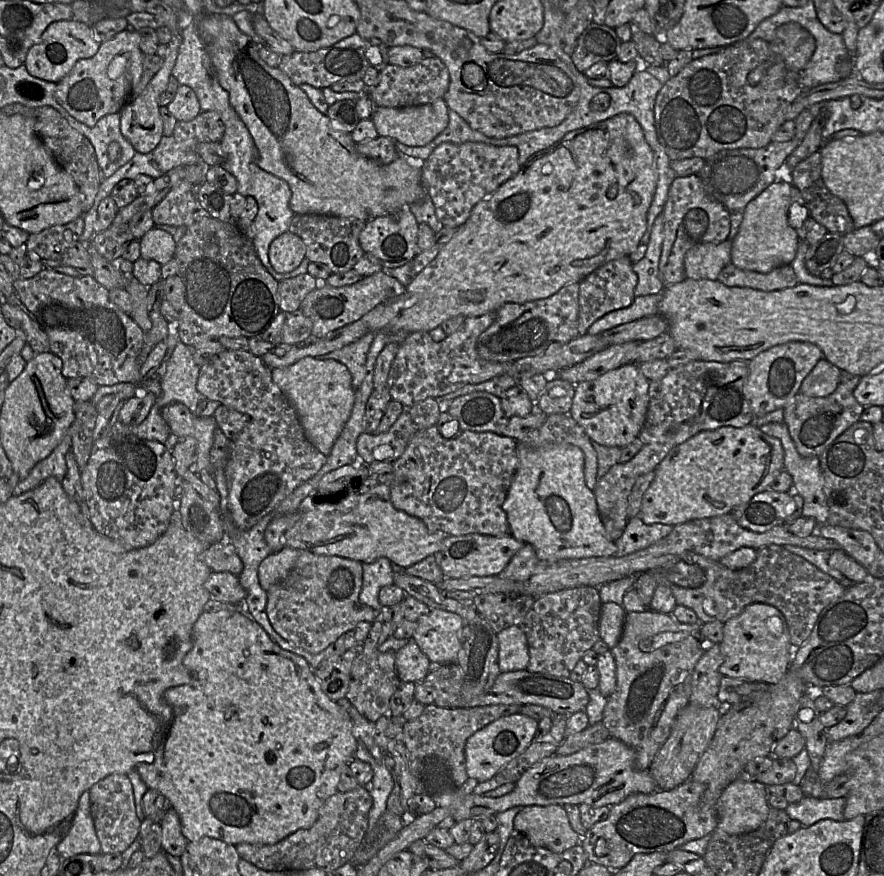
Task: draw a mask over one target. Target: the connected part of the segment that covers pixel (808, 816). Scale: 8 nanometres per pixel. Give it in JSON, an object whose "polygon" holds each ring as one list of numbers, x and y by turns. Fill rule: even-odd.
{"polygon":[[804,796,799,802,788,804,785,812,790,820,800,822,803,827,809,827,823,819,844,821,845,804,845,797,818,799]]}

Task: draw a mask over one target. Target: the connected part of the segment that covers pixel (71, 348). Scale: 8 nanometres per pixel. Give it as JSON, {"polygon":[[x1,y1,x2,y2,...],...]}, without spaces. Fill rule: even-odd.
{"polygon":[[44,268,32,278,14,278,19,299,47,334,50,352,62,359,62,374,69,378,89,378,98,386,121,382,139,385,140,391,161,394,159,377,142,380,139,355,146,333,133,318,109,298,109,290,89,275,73,277]]}

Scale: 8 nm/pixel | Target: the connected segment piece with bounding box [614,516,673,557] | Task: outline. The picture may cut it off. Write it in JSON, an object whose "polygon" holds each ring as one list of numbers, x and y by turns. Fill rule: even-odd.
{"polygon":[[638,516,629,518,623,534,614,542,617,548,614,557,623,557,648,548,667,536,672,527,665,524,646,525]]}

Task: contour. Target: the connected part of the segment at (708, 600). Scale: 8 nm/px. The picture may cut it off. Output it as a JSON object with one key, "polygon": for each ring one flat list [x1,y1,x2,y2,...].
{"polygon":[[776,544,757,550,755,560,738,570,730,570,719,561,701,555,686,553,645,573,650,574,657,585,669,588,676,605,693,610,699,623,724,623,752,603,774,606,786,620,792,648,804,644,822,610,847,590,804,558]]}

